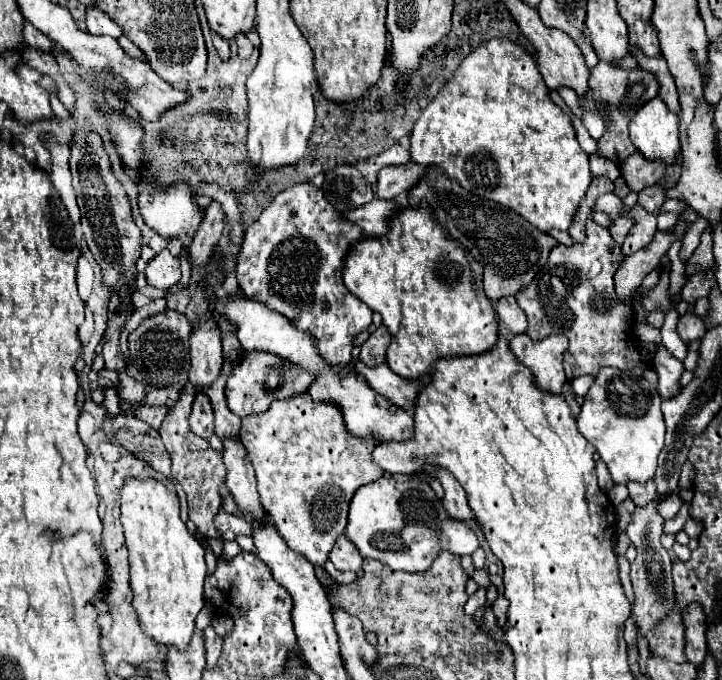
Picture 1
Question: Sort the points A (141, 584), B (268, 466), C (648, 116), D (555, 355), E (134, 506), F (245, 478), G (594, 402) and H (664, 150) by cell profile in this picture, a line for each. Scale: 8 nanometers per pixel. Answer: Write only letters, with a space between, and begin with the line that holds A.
A E
B
C H
D
F
G

